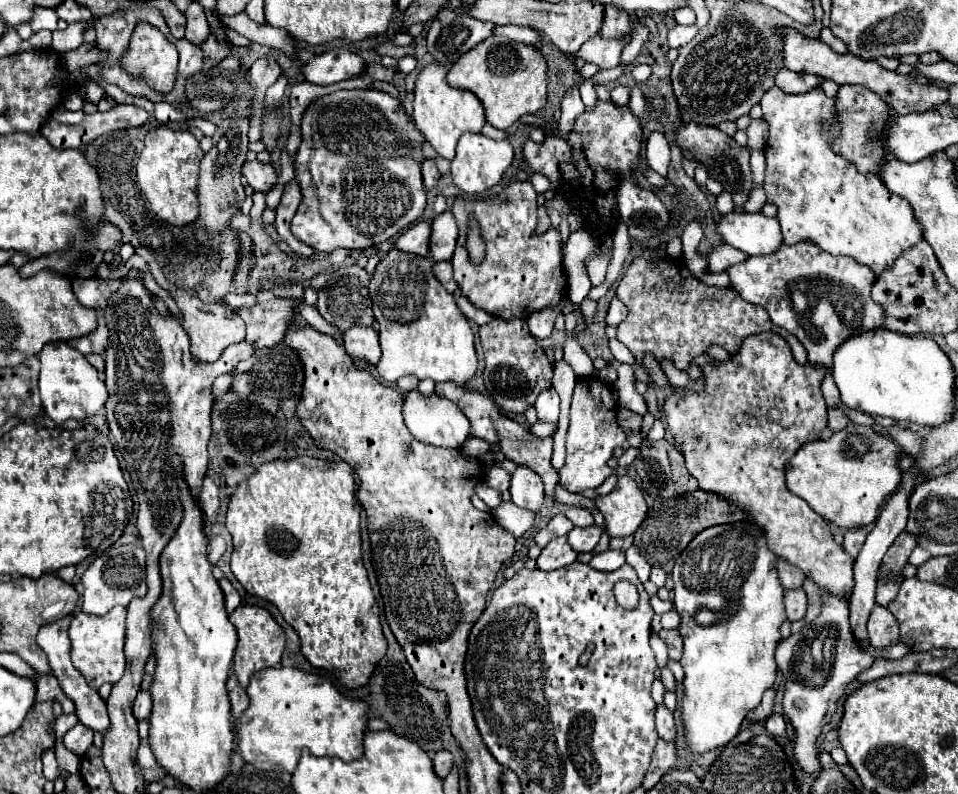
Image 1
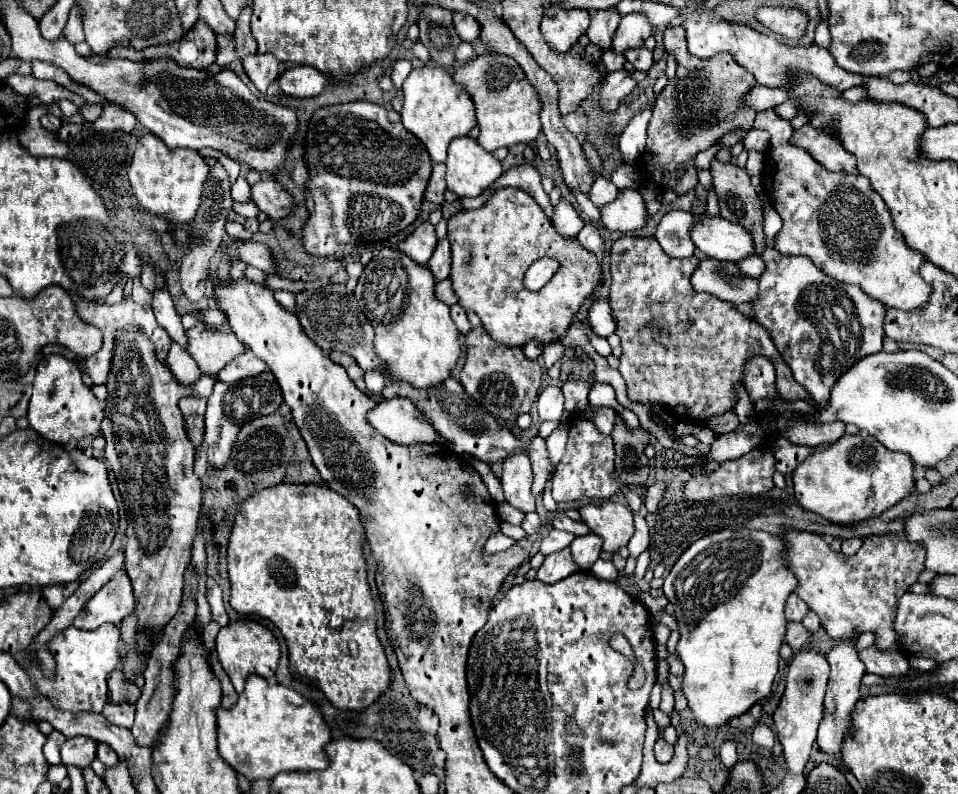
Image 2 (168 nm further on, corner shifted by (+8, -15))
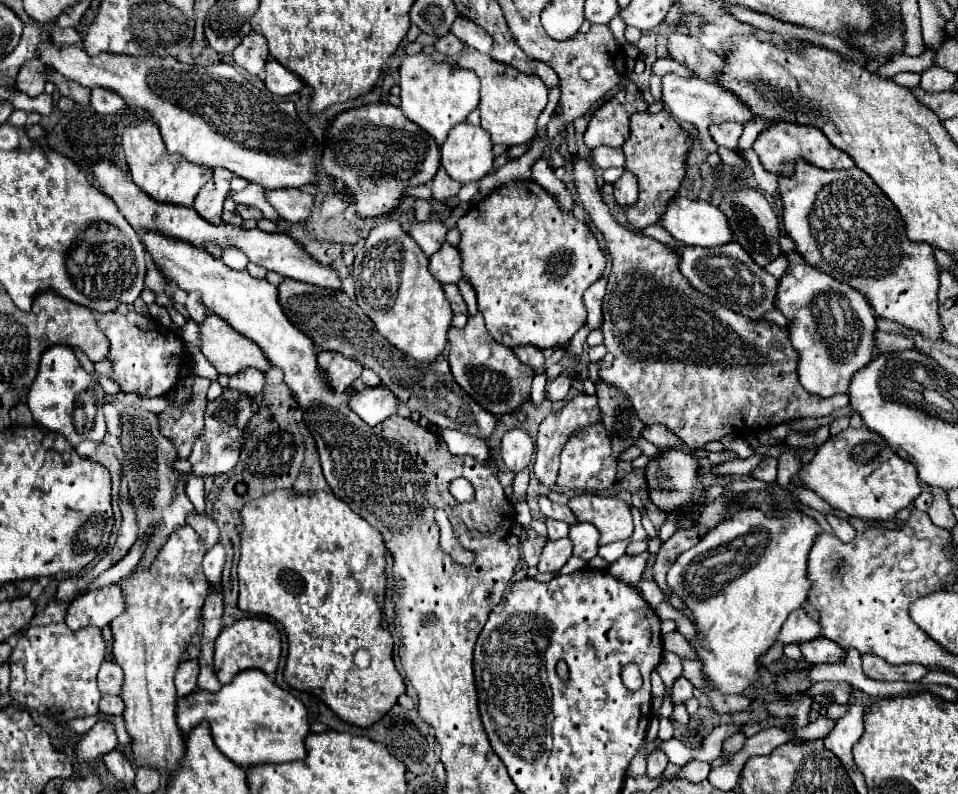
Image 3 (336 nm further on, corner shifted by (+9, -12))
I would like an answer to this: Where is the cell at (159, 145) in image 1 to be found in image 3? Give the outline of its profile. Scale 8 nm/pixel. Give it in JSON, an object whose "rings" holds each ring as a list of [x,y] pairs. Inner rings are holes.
{"rings":[[[151,119],[131,123],[123,131],[121,143],[123,143],[127,165],[129,165],[129,171],[133,175],[135,185],[145,189],[145,193],[149,193],[149,197],[153,197],[157,201],[191,207],[193,197],[197,195],[197,189],[201,189],[201,185],[205,185],[213,173],[213,169],[209,169],[205,165],[193,165],[193,163],[185,161],[183,157],[167,153],[165,143],[163,143],[161,133],[159,133],[159,127]]]}

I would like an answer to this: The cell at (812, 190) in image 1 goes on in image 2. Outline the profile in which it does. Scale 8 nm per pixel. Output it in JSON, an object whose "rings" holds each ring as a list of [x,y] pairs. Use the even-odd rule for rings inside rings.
{"rings":[[[760,110],[754,128],[770,134],[770,148],[764,166],[764,184],[768,192],[776,192],[776,210],[784,222],[774,238],[774,250],[780,254],[808,256],[822,272],[846,284],[860,284],[860,288],[880,300],[888,308],[910,310],[926,304],[930,286],[922,280],[918,268],[924,262],[920,252],[912,250],[902,232],[892,224],[886,204],[870,188],[866,176],[850,176],[828,172],[804,148],[790,142],[794,128],[790,120],[780,118],[774,110]],[[860,252],[862,258],[854,260],[842,256]]]}

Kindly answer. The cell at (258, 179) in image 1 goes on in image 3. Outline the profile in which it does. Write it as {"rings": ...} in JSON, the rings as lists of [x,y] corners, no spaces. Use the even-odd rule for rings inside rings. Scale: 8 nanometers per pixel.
{"rings":[[[303,189],[267,191],[267,201],[277,209],[281,219],[285,219],[287,223],[301,223],[313,211],[311,193],[307,193]]]}

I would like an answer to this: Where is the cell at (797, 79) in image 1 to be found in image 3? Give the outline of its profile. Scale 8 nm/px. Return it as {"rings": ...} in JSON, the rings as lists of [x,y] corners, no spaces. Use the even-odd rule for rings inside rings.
{"rings":[[[665,75],[663,77],[663,91],[661,91],[661,99],[667,107],[667,111],[679,119],[679,121],[689,121],[693,125],[697,125],[698,138],[700,145],[708,153],[717,151],[718,146],[710,137],[708,127],[709,123],[723,123],[723,121],[737,121],[737,123],[745,123],[751,119],[749,109],[745,109],[737,97],[733,97],[731,93],[725,93],[725,89],[717,89],[717,85],[713,85],[713,81],[705,81],[705,79],[683,79],[677,75]]]}

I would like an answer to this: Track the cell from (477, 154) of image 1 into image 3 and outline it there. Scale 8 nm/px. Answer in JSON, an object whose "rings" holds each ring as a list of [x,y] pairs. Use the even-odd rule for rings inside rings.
{"rings":[[[467,121],[455,125],[441,145],[441,165],[449,177],[469,183],[483,179],[493,169],[491,137],[483,127]]]}

